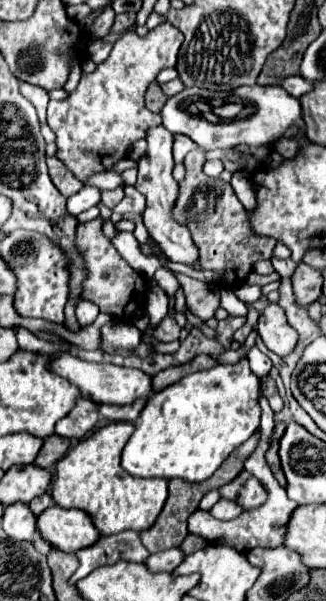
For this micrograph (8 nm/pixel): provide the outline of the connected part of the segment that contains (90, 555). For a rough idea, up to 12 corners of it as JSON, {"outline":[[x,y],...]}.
{"outline":[[139,533],[101,537],[79,549],[71,585],[103,565],[143,563]]}

